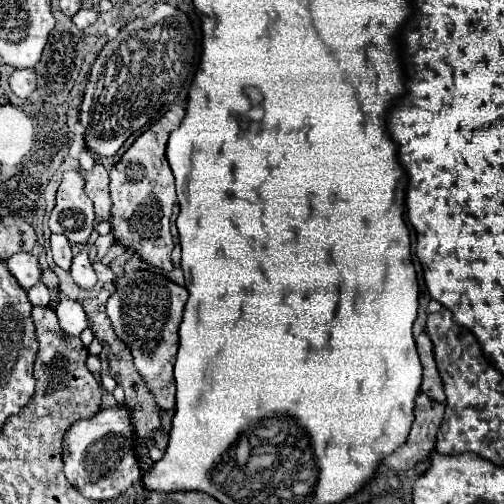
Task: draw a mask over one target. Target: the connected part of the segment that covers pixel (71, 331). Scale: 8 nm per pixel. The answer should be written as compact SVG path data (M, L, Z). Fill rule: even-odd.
M71 299L59 301L55 307L55 313L57 313L61 329L67 335L79 335L87 327L87 315L85 315L81 303L77 303L77 301L71 301Z

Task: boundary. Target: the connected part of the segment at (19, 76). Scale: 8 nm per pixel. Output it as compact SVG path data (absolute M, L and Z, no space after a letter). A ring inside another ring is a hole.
M15 69L11 75L11 89L21 99L29 97L35 91L35 71L33 69Z

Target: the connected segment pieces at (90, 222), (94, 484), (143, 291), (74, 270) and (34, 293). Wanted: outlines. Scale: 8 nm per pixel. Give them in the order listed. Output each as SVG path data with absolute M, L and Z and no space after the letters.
M77 171L63 173L57 189L57 205L49 217L51 233L63 233L73 245L85 243L95 227L93 201L85 195L83 185Z
M125 405L99 409L89 419L81 419L71 425L63 437L63 471L67 481L85 497L97 501L115 499L125 493L139 477L141 465L135 455L137 435L131 417L131 409Z
M151 271L125 273L117 281L115 293L107 301L107 315L115 327L117 337L125 341L125 345L129 345L141 377L151 387L163 411L175 407L173 363L179 347L179 325L185 303L187 303L187 289Z
M81 251L79 255L73 257L73 265L71 265L71 275L75 279L75 283L83 289L93 289L95 283L97 283L97 275L91 267L91 261L89 261L89 255L87 251Z
M39 281L37 285L33 285L29 291L29 301L31 305L49 305L49 289Z

